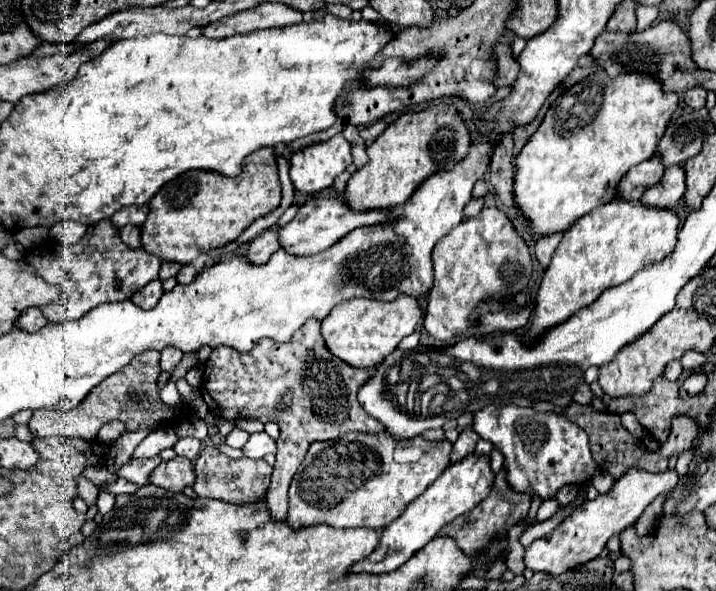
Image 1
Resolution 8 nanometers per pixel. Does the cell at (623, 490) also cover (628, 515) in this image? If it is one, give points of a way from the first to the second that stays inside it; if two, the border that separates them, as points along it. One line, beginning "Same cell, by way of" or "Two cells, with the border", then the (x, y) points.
Same cell, by way of (630, 513)

